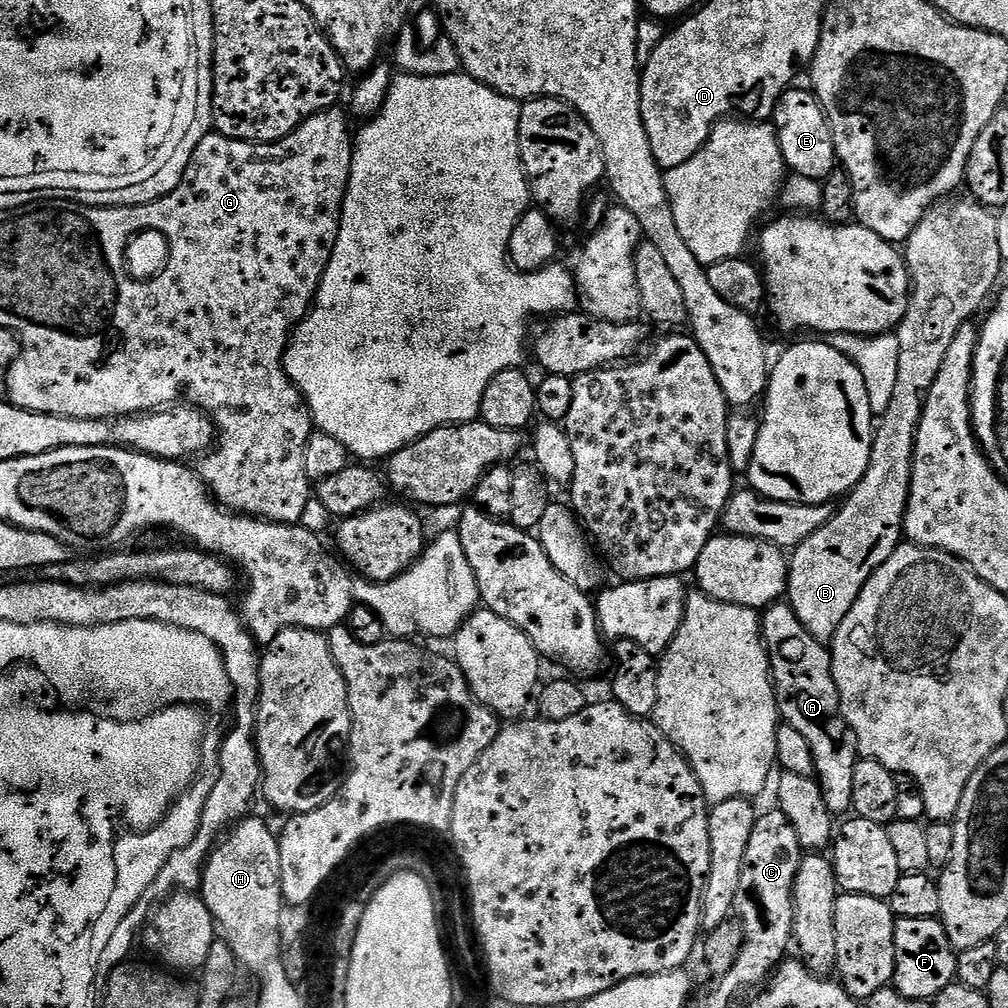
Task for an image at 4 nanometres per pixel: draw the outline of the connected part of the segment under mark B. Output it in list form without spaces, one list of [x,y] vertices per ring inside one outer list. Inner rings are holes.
[[[945,198],[935,204],[918,224],[914,234],[910,234],[902,252],[908,266],[908,279],[912,282],[912,295],[908,300],[906,314],[898,325],[900,350],[894,398],[890,400],[886,414],[879,417],[875,425],[868,469],[856,487],[847,493],[845,500],[848,501],[837,507],[830,522],[823,524],[816,533],[810,534],[810,538],[806,538],[806,542],[795,548],[790,556],[787,603],[791,604],[794,614],[798,614],[798,622],[806,626],[810,638],[825,646],[831,645],[832,639],[838,634],[838,626],[846,622],[846,614],[850,614],[854,602],[858,602],[858,594],[862,594],[868,579],[902,543],[904,515],[912,489],[912,459],[920,419],[924,413],[924,400],[934,386],[938,372],[942,370],[942,362],[946,362],[950,346],[954,346],[954,338],[958,338],[965,324],[973,319],[972,315],[983,306],[984,299],[991,294],[992,287],[1000,276],[1002,261],[998,250],[997,213],[971,198],[956,199]]]

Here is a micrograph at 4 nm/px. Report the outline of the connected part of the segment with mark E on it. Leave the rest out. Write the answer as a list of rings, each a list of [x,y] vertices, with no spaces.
[[[793,86],[781,94],[774,113],[774,127],[780,138],[785,165],[795,175],[823,182],[838,168],[832,127],[828,124],[815,92],[800,87]]]

